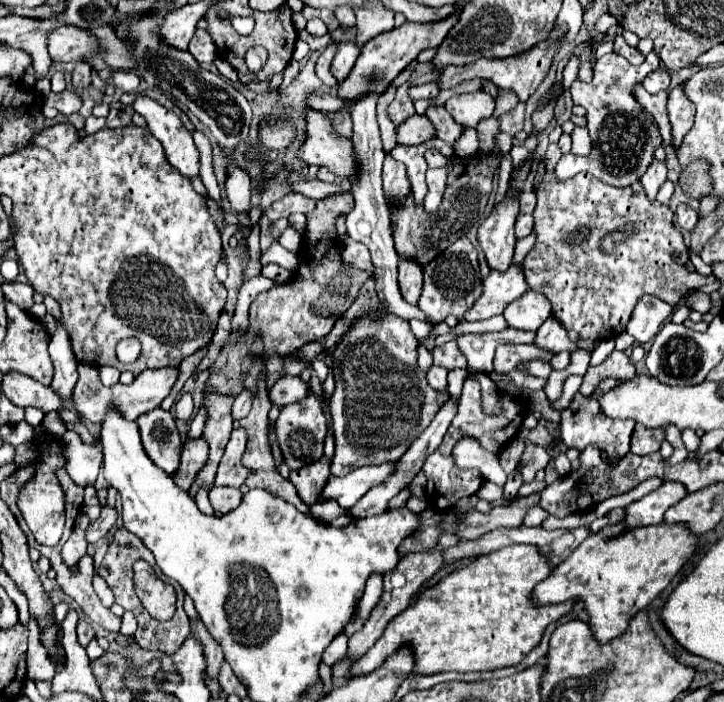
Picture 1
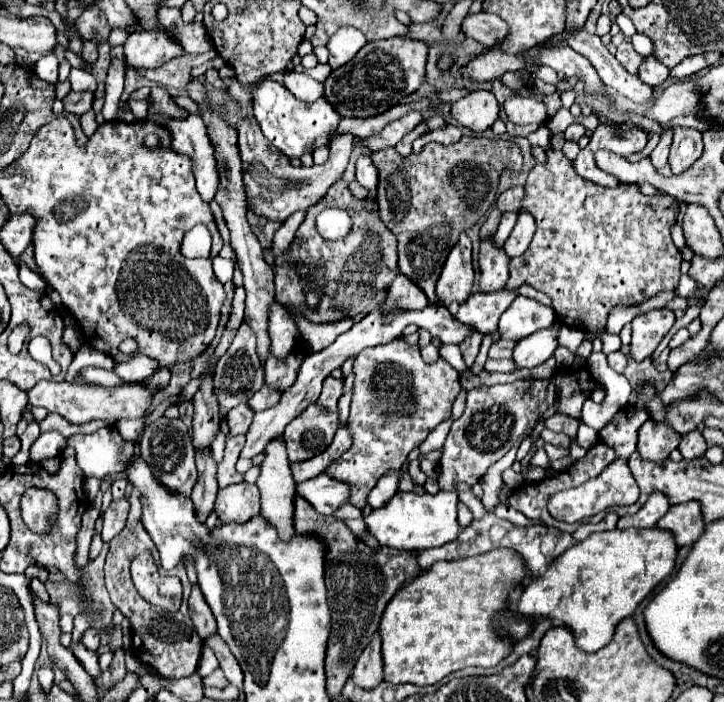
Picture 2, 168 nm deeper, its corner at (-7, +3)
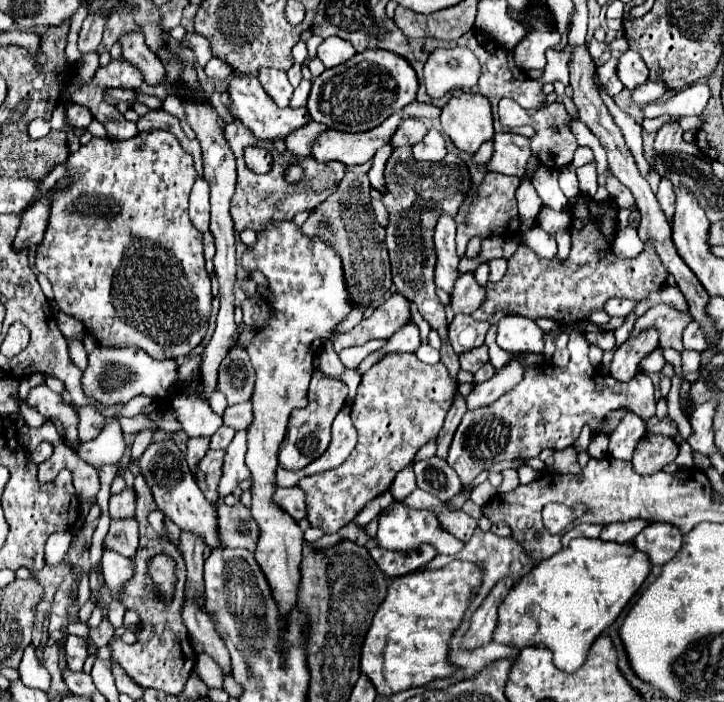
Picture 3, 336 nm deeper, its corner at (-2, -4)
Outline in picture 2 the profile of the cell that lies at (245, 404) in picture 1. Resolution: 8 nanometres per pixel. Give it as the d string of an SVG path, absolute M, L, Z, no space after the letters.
M239 404L237 408L233 408L229 414L227 414L227 422L229 422L229 430L231 430L231 436L235 434L245 434L253 422L253 410L249 408L249 404Z

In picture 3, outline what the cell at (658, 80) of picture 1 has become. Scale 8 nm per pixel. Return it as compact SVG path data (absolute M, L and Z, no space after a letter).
M626 51L616 65L616 75L622 81L622 85L626 89L636 89L638 85L642 85L644 81L648 81L648 67L646 63L640 59L640 55L636 55L634 51Z

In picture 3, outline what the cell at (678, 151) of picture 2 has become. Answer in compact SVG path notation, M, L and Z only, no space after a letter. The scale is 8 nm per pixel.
M662 179L662 181L660 181L660 189L658 189L658 193L656 193L656 199L658 199L658 203L660 203L660 209L664 211L664 215L666 215L668 223L672 223L676 195L674 195L672 183L668 183L668 179Z

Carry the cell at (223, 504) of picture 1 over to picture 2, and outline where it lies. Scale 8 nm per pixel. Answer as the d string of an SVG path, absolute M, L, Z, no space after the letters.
M239 482L217 492L215 512L223 522L245 522L259 514L259 488Z

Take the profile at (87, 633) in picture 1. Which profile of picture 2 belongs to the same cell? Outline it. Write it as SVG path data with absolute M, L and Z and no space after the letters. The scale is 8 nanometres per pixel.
M91 628L91 630L87 630L87 632L83 634L83 644L85 644L91 652L95 652L95 650L99 648L99 642L101 642L101 632L99 632L99 628Z

